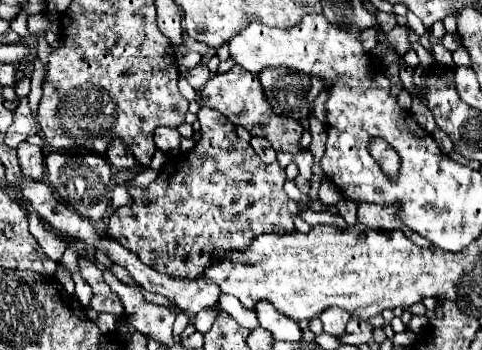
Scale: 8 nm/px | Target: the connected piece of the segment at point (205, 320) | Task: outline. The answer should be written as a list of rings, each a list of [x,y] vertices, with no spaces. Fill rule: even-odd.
[[[212,307],[203,309],[195,317],[196,330],[205,334],[211,328],[211,325],[213,324],[213,321],[216,317],[217,312]]]

